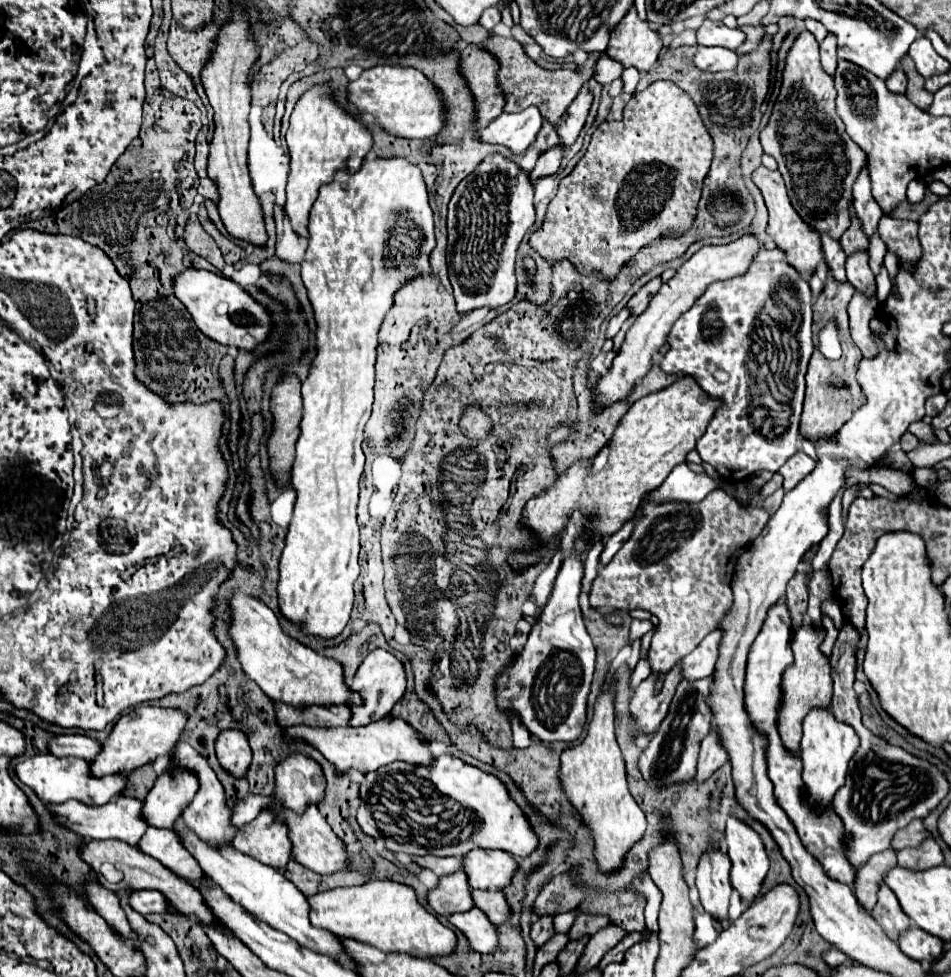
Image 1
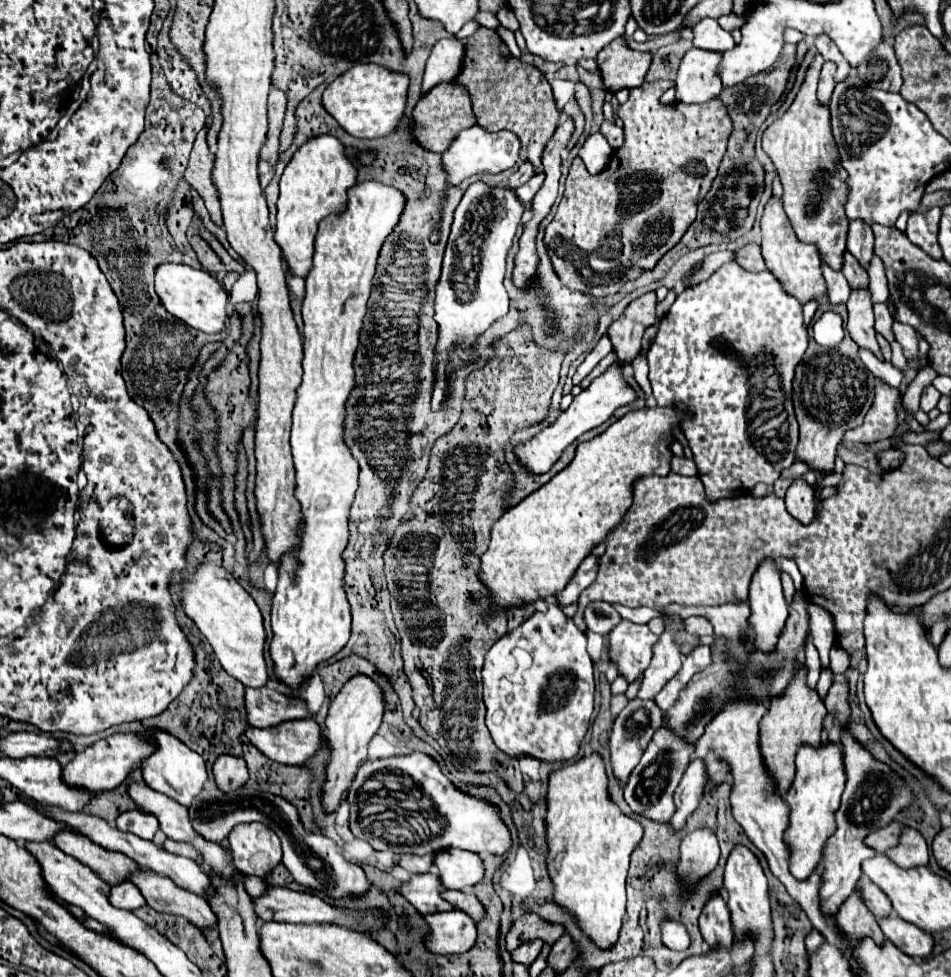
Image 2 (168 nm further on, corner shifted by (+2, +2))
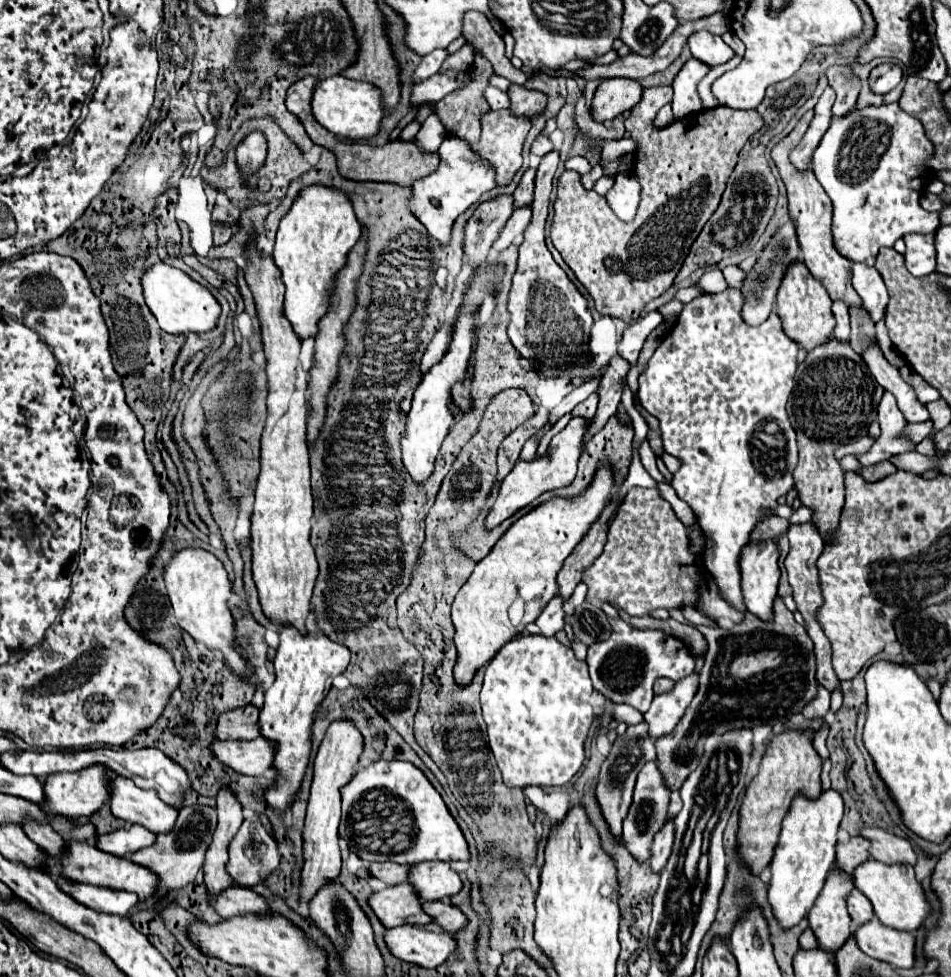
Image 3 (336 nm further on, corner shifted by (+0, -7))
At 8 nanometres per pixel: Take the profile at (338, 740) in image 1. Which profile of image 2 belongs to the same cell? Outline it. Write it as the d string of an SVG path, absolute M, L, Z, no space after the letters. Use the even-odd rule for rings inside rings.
M314 719L284 721L266 729L248 727L244 735L268 759L284 765L302 765L320 749L320 727Z

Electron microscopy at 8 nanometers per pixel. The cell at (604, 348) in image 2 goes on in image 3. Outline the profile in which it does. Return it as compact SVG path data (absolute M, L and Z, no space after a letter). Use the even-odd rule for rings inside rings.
M594 376L594 378L588 378L582 386L578 386L578 388L574 388L552 412L550 412L550 422L554 424L562 414L566 414L566 412L570 412L570 410L574 410L574 406L576 404L580 404L580 402L584 402L594 390L596 390L596 386L598 386L598 376Z

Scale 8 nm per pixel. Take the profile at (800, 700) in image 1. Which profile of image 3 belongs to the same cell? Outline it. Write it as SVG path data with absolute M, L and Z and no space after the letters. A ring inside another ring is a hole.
M788 728L782 734L774 736L768 744L758 774L752 778L752 782L746 788L742 808L740 808L740 828L738 828L738 848L740 856L746 860L750 870L754 874L760 874L764 866L772 860L772 850L778 842L780 824L784 814L790 808L790 802L796 792L804 790L808 798L816 798L822 790L820 784L820 770L822 770L822 758L812 746L812 730L796 730Z

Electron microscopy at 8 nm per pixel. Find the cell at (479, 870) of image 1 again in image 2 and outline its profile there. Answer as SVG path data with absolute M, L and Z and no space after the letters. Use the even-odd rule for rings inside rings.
M444 849L434 855L434 865L444 889L466 891L484 877L482 859L470 851Z

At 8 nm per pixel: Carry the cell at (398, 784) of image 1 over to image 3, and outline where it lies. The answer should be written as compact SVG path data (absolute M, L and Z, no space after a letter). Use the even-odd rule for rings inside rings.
M378 760L360 770L342 790L340 836L366 862L392 860L410 864L424 860L470 860L468 842L438 790L412 762Z

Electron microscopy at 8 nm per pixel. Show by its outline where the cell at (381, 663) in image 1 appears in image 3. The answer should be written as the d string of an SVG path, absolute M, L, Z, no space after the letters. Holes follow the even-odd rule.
M340 718L328 726L328 732L318 748L314 760L314 780L310 788L308 814L304 824L304 868L302 868L302 902L308 902L320 886L336 878L340 872L340 850L338 850L338 826L340 826L340 788L346 786L356 774L358 758L364 752L364 740L352 720Z

